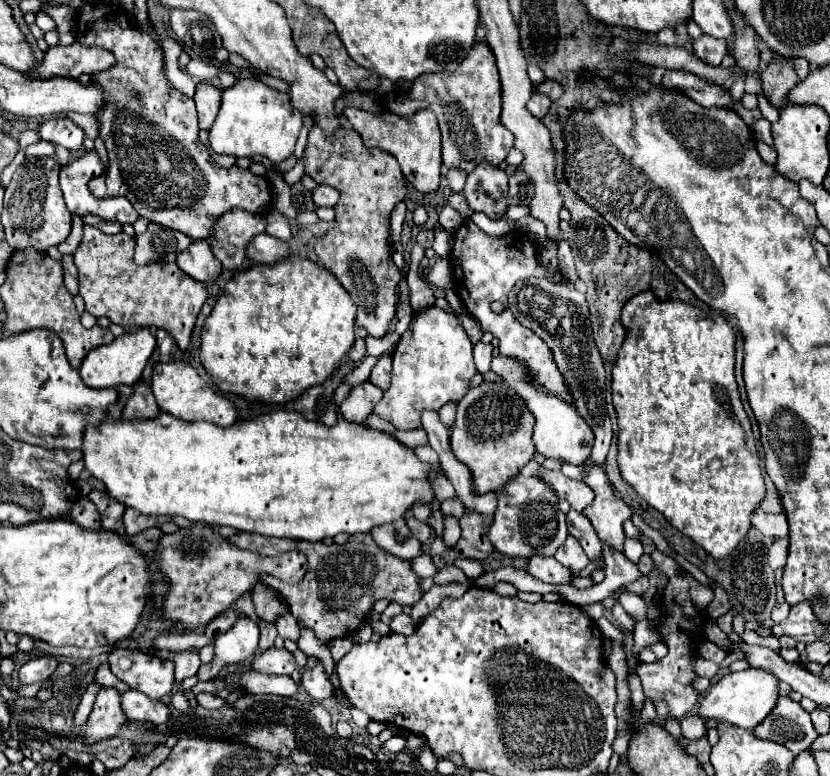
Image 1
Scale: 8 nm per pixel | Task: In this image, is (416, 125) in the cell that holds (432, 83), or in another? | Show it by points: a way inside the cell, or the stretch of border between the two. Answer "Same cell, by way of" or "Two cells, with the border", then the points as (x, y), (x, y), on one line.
Two cells, with the border (384, 111), (398, 114), (402, 117), (414, 116), (419, 110), (424, 109), (433, 111), (434, 115), (437, 115), (442, 134), (442, 165), (444, 168)

